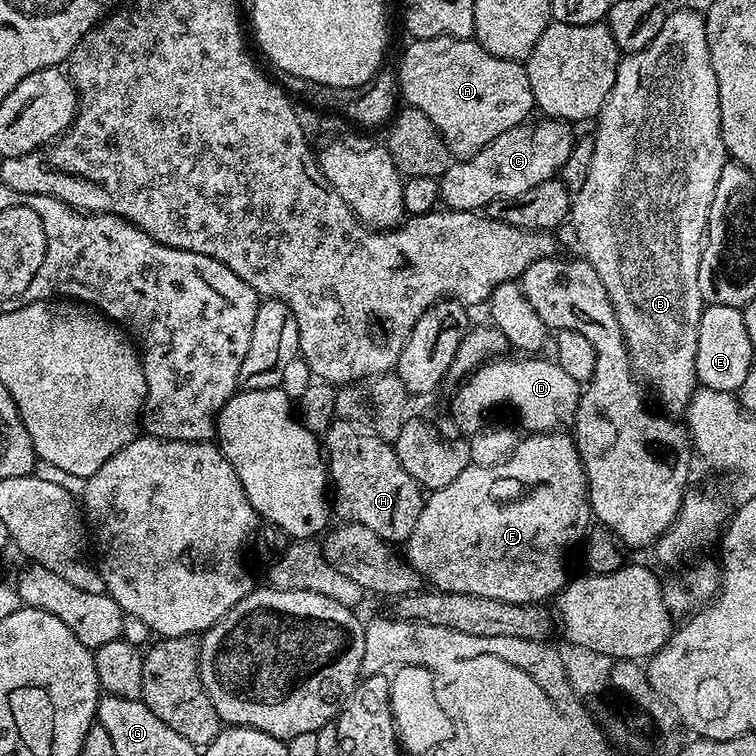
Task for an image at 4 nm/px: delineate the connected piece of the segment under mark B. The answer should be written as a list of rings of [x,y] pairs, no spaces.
[[[688,8],[682,9],[681,12],[669,11],[666,22],[662,22],[662,30],[658,30],[654,40],[648,46],[642,46],[642,50],[627,53],[621,59],[614,78],[614,86],[595,124],[596,136],[591,137],[593,157],[590,158],[590,171],[586,174],[586,182],[582,182],[582,186],[572,196],[570,225],[572,224],[573,230],[576,231],[576,240],[584,251],[581,252],[583,259],[590,261],[594,270],[598,270],[598,278],[602,278],[602,286],[606,286],[608,297],[614,306],[614,314],[618,318],[618,326],[622,326],[624,341],[637,377],[650,388],[652,384],[657,398],[660,399],[659,407],[665,413],[683,413],[698,387],[694,358],[698,354],[698,322],[706,307],[702,290],[698,290],[698,266],[704,249],[704,232],[708,229],[710,202],[714,202],[714,186],[718,186],[718,174],[722,174],[726,163],[720,129],[717,79],[714,78],[714,66],[710,62],[708,35],[704,29],[704,16],[701,13],[691,12]]]

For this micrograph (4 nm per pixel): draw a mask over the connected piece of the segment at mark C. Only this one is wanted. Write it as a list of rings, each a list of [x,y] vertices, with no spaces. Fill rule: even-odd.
[[[540,118],[532,129],[528,129],[528,126],[511,128],[506,130],[506,134],[498,134],[498,138],[494,138],[490,146],[478,150],[478,154],[457,159],[444,171],[443,176],[439,177],[443,207],[453,212],[484,210],[487,209],[487,204],[489,207],[495,205],[497,200],[513,200],[526,194],[526,190],[534,190],[534,186],[553,179],[566,158],[570,158],[570,150],[577,142],[577,133],[572,133],[572,128],[573,125],[566,120]]]

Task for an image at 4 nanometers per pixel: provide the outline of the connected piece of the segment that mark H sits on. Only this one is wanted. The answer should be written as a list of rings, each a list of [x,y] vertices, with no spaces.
[[[338,418],[322,433],[322,448],[326,453],[326,471],[334,489],[335,515],[337,512],[341,521],[374,530],[374,534],[383,540],[407,541],[414,526],[418,526],[418,514],[422,514],[426,496],[420,483],[410,478],[406,466],[398,462],[395,447],[354,421]]]

